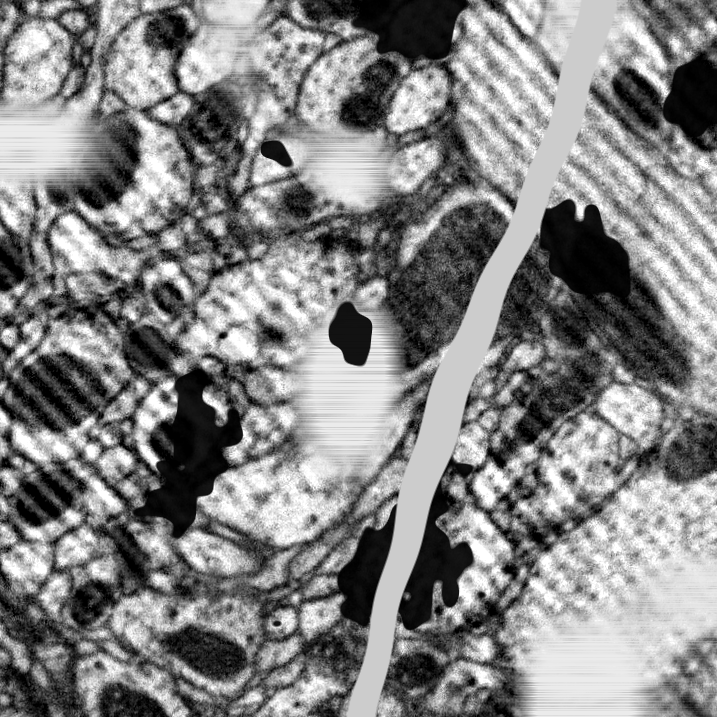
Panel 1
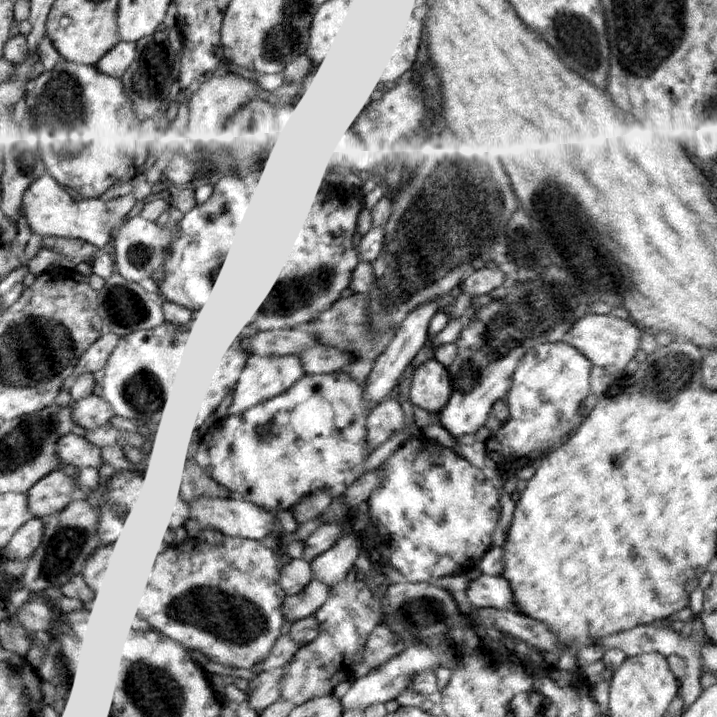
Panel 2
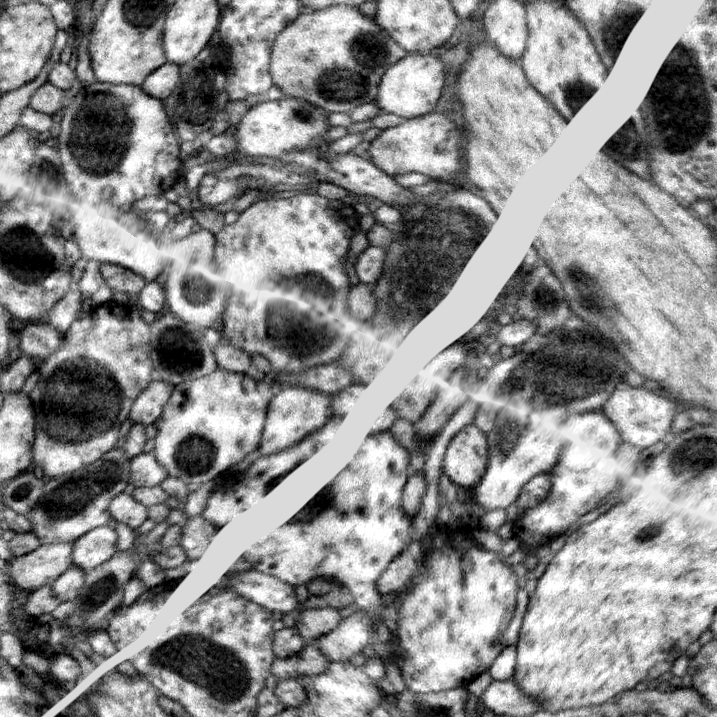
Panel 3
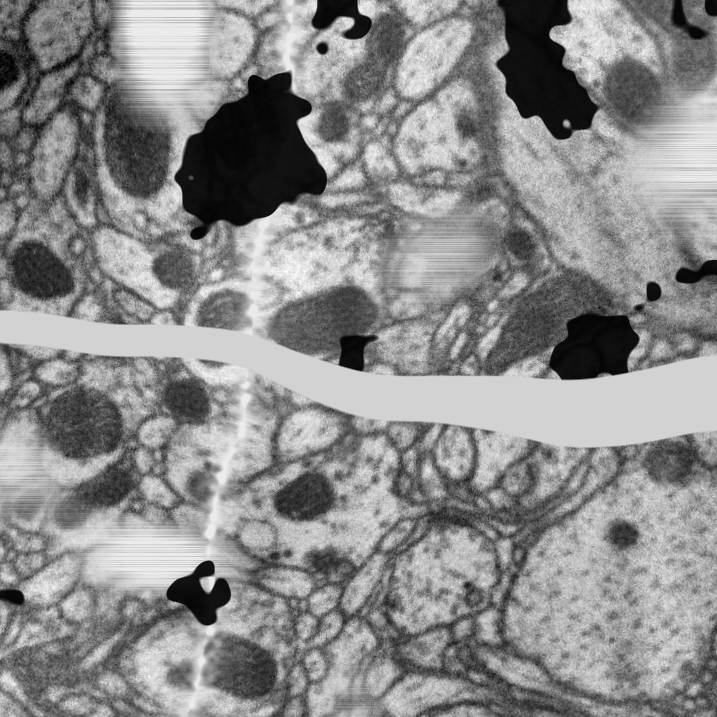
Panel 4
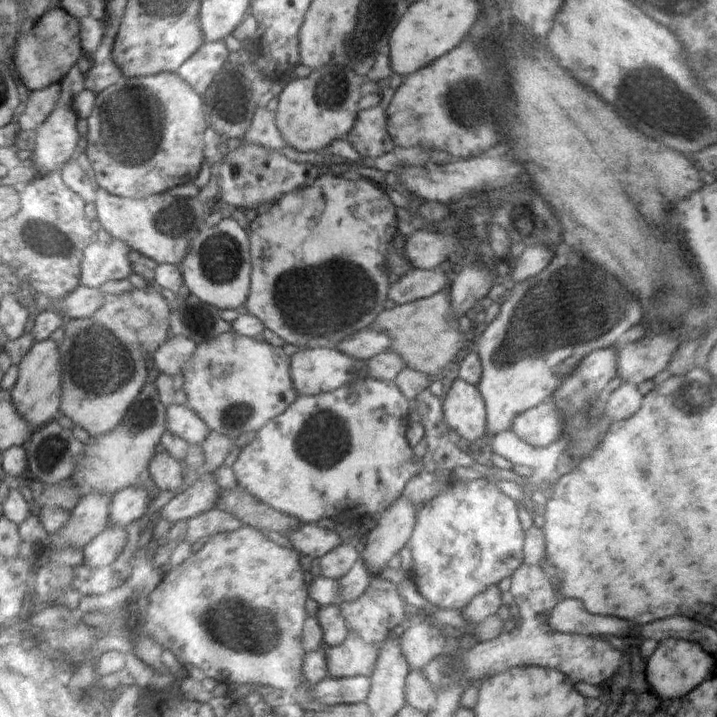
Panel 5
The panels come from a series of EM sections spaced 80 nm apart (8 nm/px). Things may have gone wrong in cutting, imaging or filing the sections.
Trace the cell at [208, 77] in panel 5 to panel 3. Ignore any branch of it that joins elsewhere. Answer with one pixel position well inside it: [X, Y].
[161, 84]

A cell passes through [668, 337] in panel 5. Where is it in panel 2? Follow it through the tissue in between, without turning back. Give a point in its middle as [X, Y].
[610, 342]

